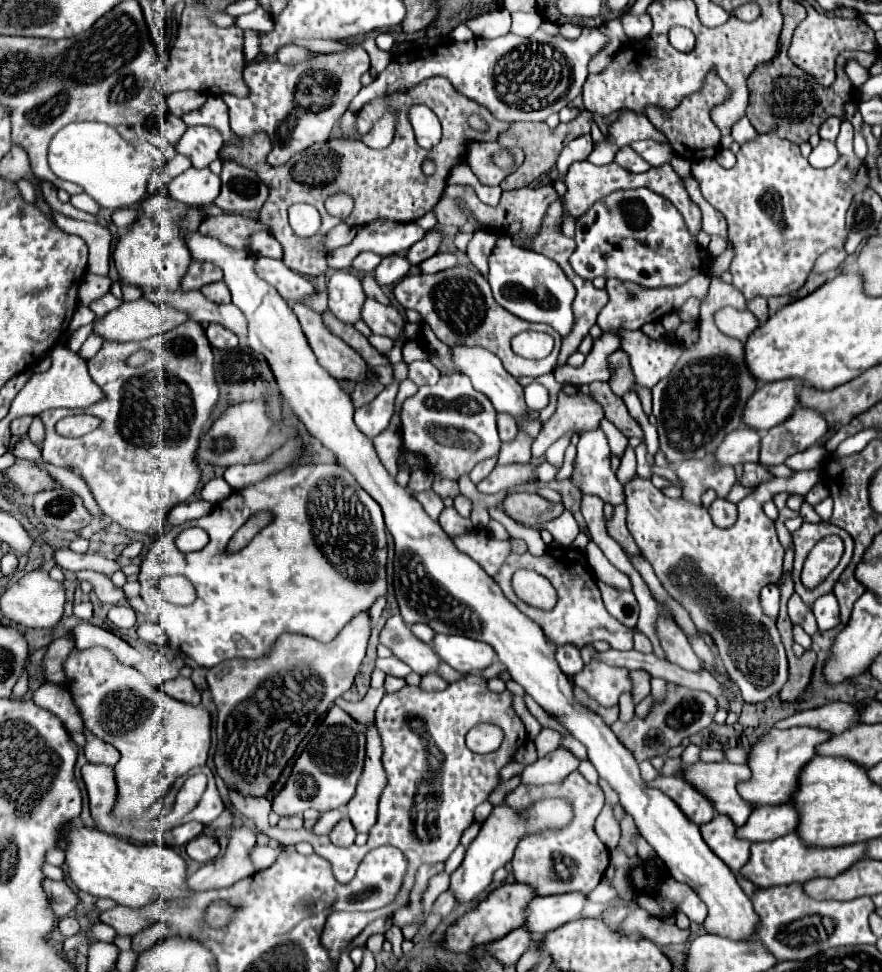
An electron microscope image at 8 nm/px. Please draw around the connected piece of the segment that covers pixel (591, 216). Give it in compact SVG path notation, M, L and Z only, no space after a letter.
M632 188L632 190L616 190L582 214L576 220L576 250L570 256L570 266L574 272L586 280L594 280L596 276L602 278L618 278L626 282L640 284L644 288L660 288L660 286L678 286L686 282L694 274L708 274L710 272L710 258L692 242L682 214L660 194L648 188Z

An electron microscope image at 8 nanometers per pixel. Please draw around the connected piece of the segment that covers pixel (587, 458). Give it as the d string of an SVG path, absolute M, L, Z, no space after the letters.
M602 428L580 436L576 460L578 464L570 480L584 494L596 494L612 506L624 502L622 484L618 484L618 478L610 468L610 446Z

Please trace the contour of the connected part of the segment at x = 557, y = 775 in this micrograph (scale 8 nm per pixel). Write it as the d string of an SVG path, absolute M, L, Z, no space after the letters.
M558 748L534 764L528 764L522 772L522 784L556 784L578 768L580 760L566 748Z

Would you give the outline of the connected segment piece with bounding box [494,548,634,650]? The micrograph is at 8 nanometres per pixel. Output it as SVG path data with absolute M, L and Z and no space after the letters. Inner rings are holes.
M566 548L566 550L546 550L546 554L542 558L536 558L530 552L510 554L510 558L506 558L502 570L494 576L494 580L498 582L498 586L502 588L506 598L510 602L514 602L522 614L526 614L530 620L534 620L538 626L542 626L544 634L552 642L558 642L558 646L572 644L576 648L584 648L586 644L590 644L594 640L606 640L610 644L610 648L614 648L614 650L632 650L634 648L634 640L632 640L634 632L628 626L620 624L604 608L602 598L600 598L600 590L596 586L592 568L590 568L584 552L570 550L570 548ZM520 568L532 568L532 570L540 572L542 576L550 578L550 582L552 582L552 586L558 594L558 602L556 602L554 610L546 612L546 610L532 608L516 596L516 592L512 588L512 572L516 572Z

